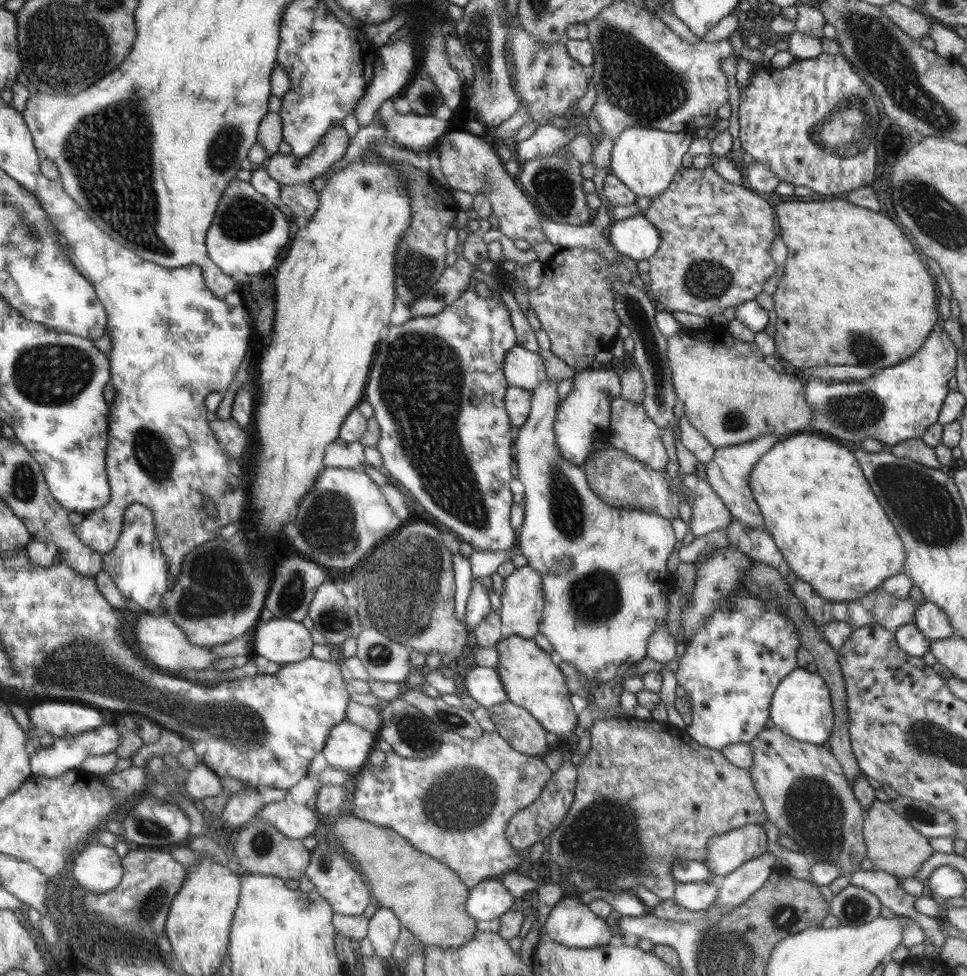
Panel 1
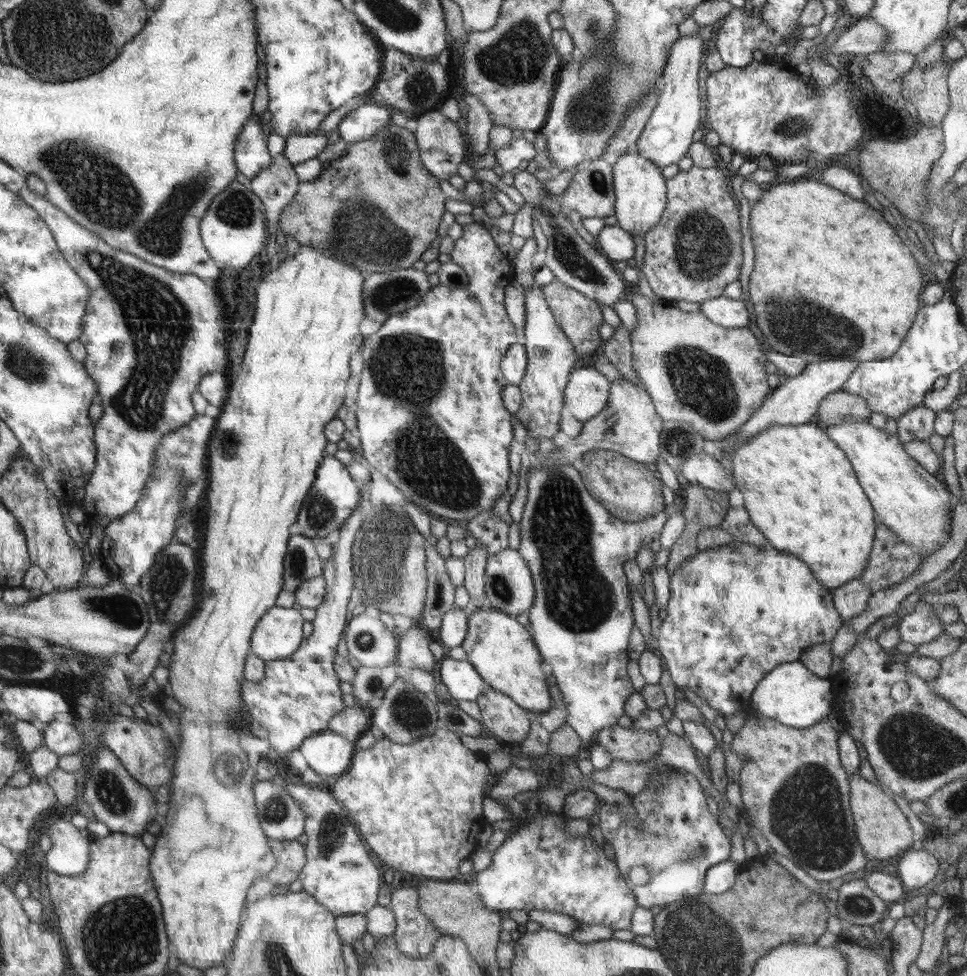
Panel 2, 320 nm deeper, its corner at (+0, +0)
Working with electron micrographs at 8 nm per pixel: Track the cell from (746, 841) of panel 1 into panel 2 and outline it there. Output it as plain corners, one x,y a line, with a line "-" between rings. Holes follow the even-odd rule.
681,770
674,772
668,778
664,778
660,785
662,786
658,787
658,790
654,790
652,786
646,787
640,794
632,797
632,809
634,809
634,815
639,818
639,823
642,825
640,828
628,826
623,812
617,809
614,804
603,804
600,807
599,798
588,788
570,792
566,796
566,802
563,806
563,813
566,818
589,819
600,808
601,819
598,826
604,834
604,839
610,841
614,847
614,858
618,870
621,870
624,880
632,890
637,907
648,909
652,906
666,907
686,897
694,898
696,895
702,894
706,871
711,866
730,858
730,848
732,847
732,842
725,829
721,828
718,818
710,812
706,803
705,792
696,776

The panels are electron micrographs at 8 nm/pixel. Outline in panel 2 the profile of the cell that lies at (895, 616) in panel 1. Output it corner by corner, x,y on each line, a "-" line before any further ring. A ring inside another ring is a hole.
859,578
831,589
831,593
836,610
844,622
862,614
868,608
868,601
872,594

